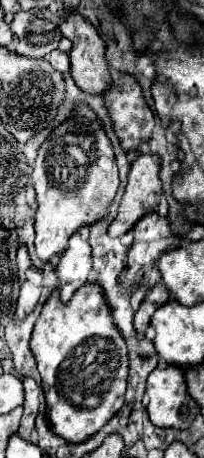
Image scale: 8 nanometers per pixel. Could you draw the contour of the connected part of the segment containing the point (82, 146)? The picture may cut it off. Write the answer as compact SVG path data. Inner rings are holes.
M77 103L71 117L45 139L37 151L31 177L39 203L35 219L35 251L39 259L49 261L53 255L65 251L67 239L81 225L91 225L107 215L107 207L119 187L113 145L97 113L87 103Z

